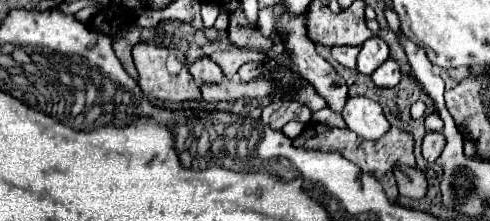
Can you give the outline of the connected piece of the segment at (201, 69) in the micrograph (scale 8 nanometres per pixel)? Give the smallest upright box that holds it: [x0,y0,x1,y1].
[189,56,223,86]

